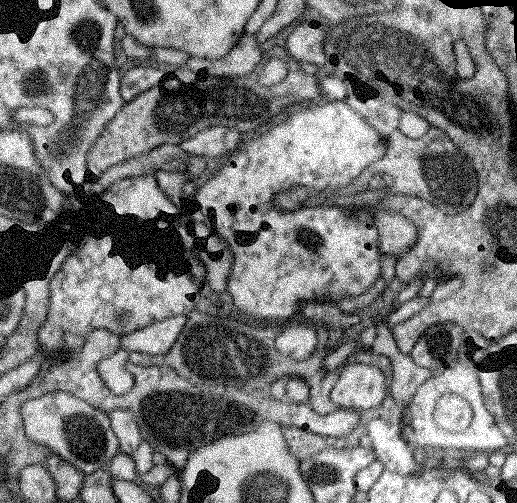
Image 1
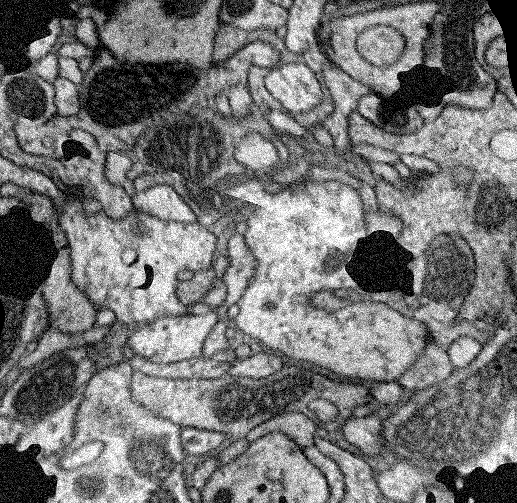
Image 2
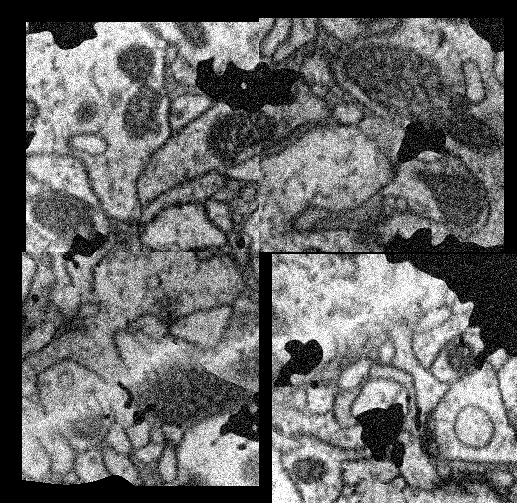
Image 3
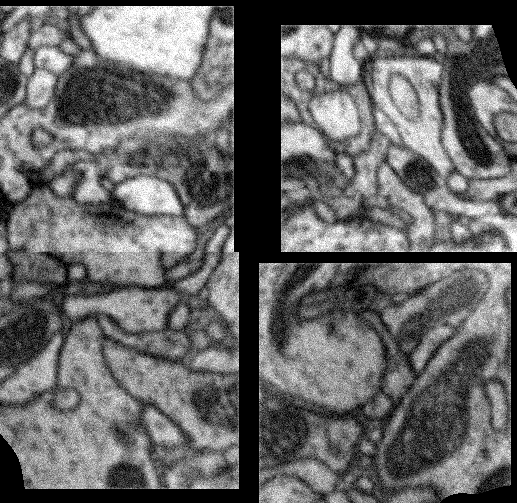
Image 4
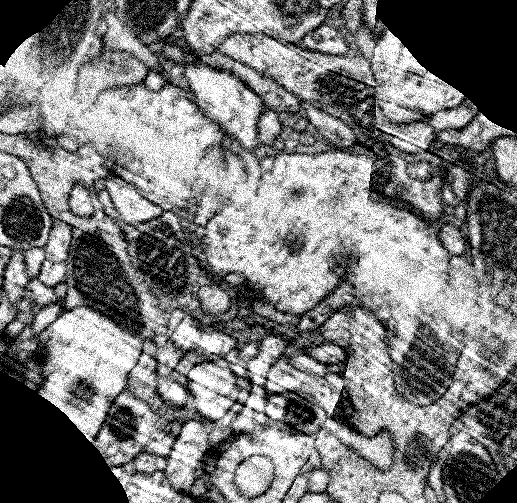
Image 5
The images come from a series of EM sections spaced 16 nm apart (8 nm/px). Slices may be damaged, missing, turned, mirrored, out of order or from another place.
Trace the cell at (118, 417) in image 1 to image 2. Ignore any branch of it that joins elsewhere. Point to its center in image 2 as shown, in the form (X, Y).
(66, 104)

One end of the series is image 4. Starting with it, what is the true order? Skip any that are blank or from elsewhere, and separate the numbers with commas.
4, 5, 3, 2, 1

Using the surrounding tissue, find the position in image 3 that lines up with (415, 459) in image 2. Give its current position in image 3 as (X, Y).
(357, 48)

